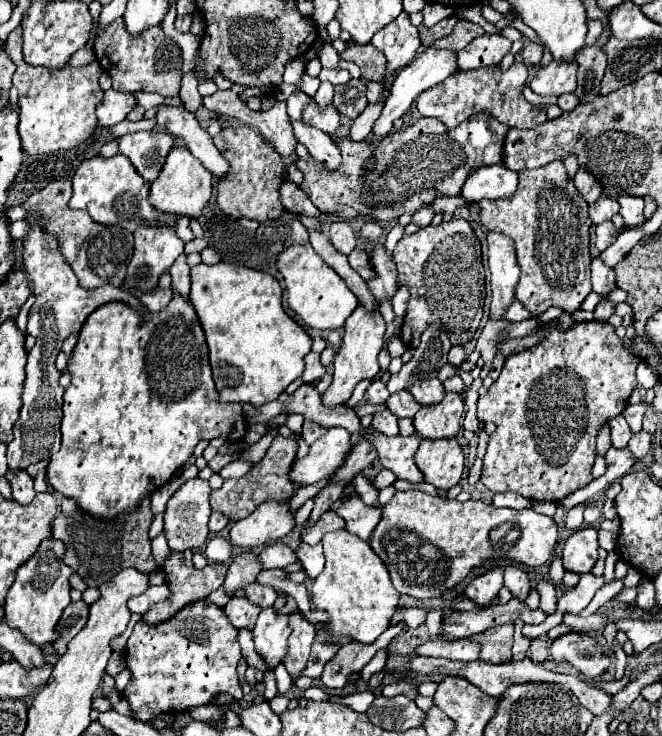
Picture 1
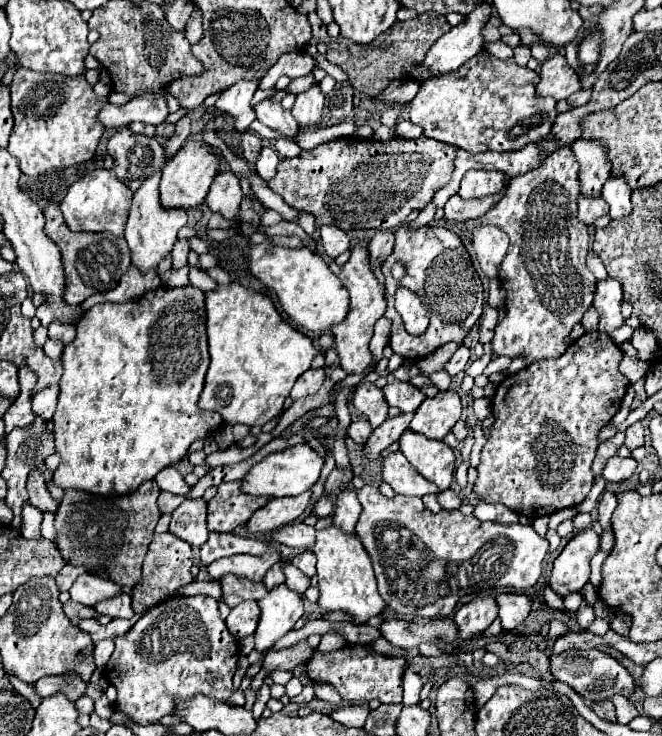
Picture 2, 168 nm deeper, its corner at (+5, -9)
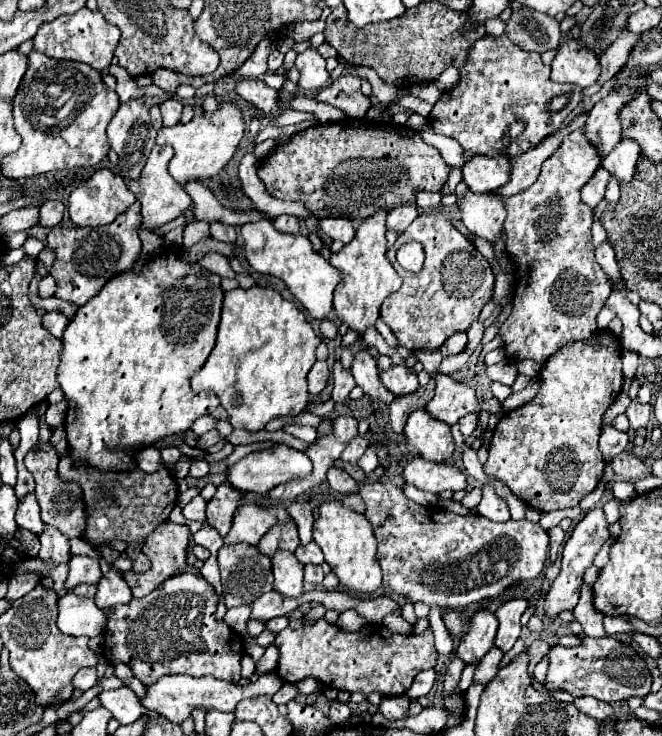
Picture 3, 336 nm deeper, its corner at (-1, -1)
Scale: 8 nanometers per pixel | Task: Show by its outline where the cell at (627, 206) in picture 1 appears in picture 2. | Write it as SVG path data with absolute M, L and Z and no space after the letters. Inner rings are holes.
M610 177L602 189L602 199L610 205L610 217L612 219L622 219L632 213L630 205L630 189L624 179L620 177Z

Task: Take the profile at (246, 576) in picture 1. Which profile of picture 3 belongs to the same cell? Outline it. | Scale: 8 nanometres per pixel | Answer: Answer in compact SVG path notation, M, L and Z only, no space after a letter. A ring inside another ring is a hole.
M290 519L286 523L278 523L274 525L256 545L264 555L272 557L272 553L276 553L276 549L288 549L288 551L296 551L296 547L300 545L300 537L298 537L298 529L296 523Z

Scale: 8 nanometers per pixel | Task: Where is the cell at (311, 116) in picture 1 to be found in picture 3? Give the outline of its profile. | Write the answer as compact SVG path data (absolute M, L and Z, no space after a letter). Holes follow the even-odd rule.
M306 49L306 51L298 53L296 67L300 69L300 81L298 81L300 91L316 93L322 87L326 87L330 75L326 71L326 59L318 51Z

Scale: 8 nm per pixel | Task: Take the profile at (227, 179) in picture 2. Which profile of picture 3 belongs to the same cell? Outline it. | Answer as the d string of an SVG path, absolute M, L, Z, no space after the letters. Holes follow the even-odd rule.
M270 221L246 223L240 227L246 243L246 259L254 271L278 277L286 283L290 293L304 305L314 319L326 319L332 311L332 295L340 283L340 271L332 267L320 253L314 253L310 239L304 235L288 235L274 229Z

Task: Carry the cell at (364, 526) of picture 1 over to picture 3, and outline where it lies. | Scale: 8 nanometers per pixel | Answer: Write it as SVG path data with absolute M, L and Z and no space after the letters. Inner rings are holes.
M330 467L328 469L328 473L326 473L326 481L328 481L328 485L330 485L330 489L334 489L334 491L338 491L338 493L356 493L356 481L344 471L344 469L340 469L340 467Z

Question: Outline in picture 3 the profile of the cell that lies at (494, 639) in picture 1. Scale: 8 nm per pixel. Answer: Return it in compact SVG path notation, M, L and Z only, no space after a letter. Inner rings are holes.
M492 649L490 653L484 655L484 661L480 661L480 665L476 667L476 673L474 673L474 683L482 683L482 685L488 685L488 681L492 681L498 673L498 665L502 661L504 653L500 649Z

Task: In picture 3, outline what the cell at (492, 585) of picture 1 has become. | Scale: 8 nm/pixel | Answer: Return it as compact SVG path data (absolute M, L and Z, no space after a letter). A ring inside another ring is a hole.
M484 609L476 611L472 615L472 629L458 643L456 655L466 663L478 663L494 647L496 629L498 621L494 613L488 613Z

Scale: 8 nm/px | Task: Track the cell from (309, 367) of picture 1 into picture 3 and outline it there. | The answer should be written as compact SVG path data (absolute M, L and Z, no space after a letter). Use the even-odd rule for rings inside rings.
M316 361L314 367L310 369L308 373L308 389L312 395L320 393L326 383L328 383L328 377L330 377L330 369L328 369L328 363L326 361Z

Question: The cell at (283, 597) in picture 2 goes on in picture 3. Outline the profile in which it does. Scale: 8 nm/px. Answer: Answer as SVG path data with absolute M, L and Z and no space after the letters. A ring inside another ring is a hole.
M278 549L272 555L272 573L274 573L274 591L288 597L298 597L302 593L304 565L296 559L294 553Z

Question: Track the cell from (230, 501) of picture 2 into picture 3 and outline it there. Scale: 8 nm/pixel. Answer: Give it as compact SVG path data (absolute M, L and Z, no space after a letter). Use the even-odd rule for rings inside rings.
M226 481L216 489L216 495L206 505L206 523L214 527L222 537L226 537L228 529L232 527L232 517L240 505L240 497L242 493L232 489L232 485Z

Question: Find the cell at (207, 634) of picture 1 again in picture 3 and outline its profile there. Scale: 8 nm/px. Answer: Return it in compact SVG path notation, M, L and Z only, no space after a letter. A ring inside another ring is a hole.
M178 573L146 597L110 607L106 617L104 657L110 663L126 663L144 685L164 675L212 675L232 683L240 679L242 637L216 619L216 593L200 575Z

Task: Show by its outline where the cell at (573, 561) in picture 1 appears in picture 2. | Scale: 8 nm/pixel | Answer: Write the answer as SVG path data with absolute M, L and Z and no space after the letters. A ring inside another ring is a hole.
M586 529L578 533L568 545L562 549L558 559L554 561L554 569L550 575L550 587L560 595L568 595L580 591L590 577L590 559L600 549L600 537L594 529Z

